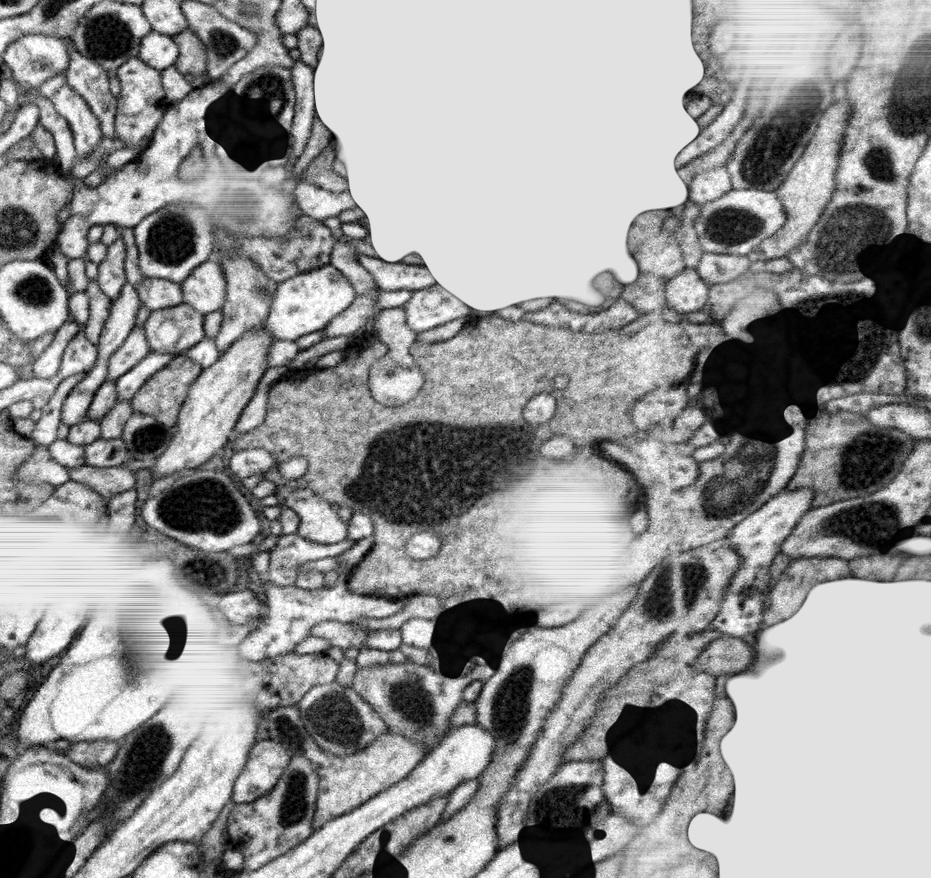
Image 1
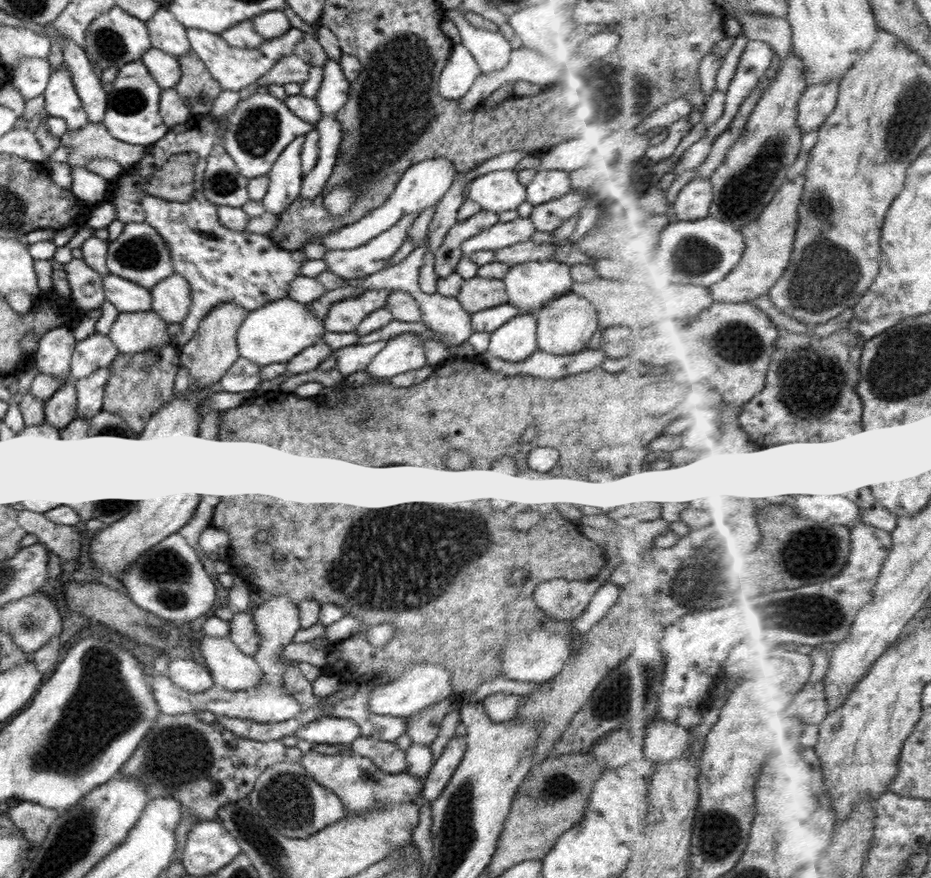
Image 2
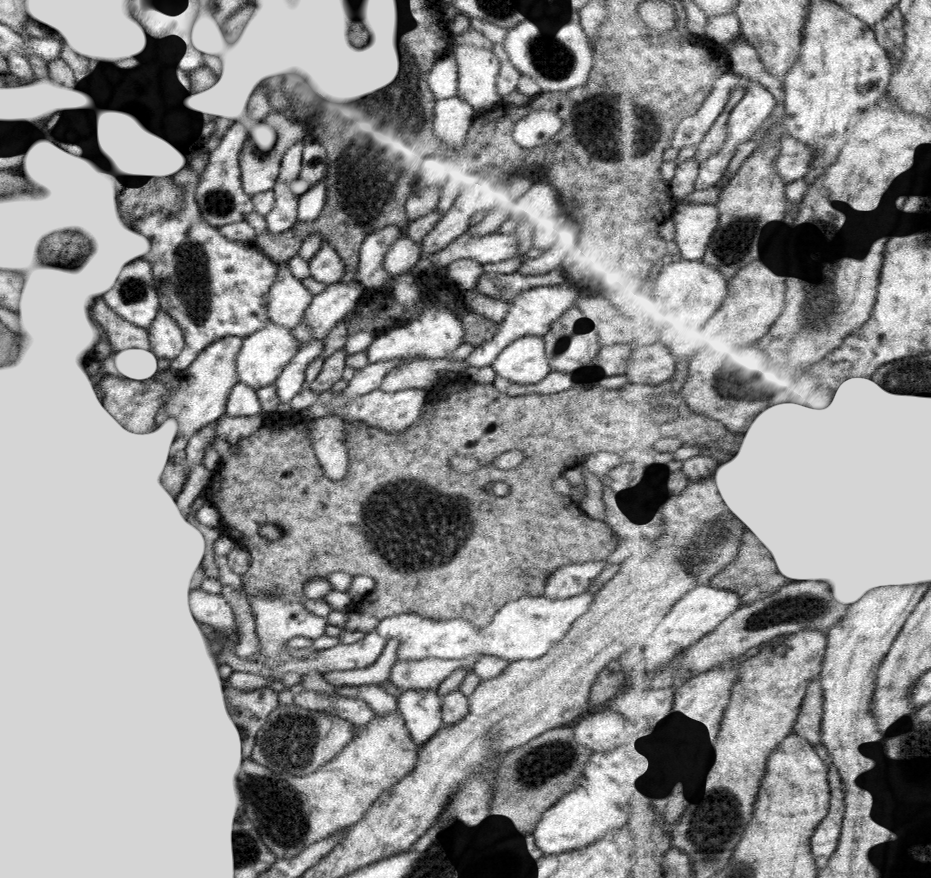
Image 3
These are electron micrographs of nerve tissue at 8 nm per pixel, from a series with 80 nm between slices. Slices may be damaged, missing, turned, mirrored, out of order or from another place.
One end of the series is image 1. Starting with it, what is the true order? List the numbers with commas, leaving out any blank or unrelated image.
1, 2, 3

